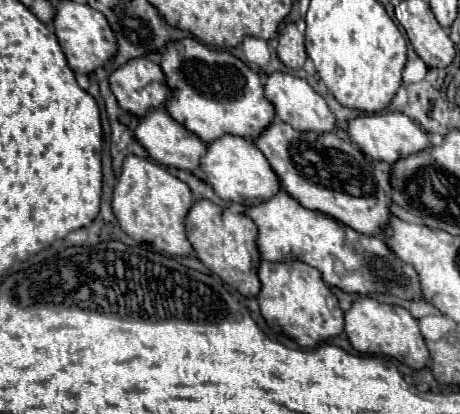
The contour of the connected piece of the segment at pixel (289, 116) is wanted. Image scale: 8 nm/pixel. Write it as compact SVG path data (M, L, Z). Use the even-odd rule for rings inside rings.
M272 73L268 75L264 91L276 109L276 117L292 125L294 129L304 129L304 131L314 131L314 133L330 133L336 129L336 117L328 109L326 101L306 83L306 79L300 79L288 73Z

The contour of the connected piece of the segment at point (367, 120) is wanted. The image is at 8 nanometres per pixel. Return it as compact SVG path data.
M388 111L388 113L374 113L374 115L360 115L354 121L348 123L346 133L352 143L356 143L368 157L376 161L386 161L392 165L392 161L398 161L400 157L408 157L408 153L416 153L416 149L428 149L430 139L428 133L408 115L400 111Z

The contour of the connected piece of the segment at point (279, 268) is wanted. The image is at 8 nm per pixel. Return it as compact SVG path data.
M262 261L258 277L262 283L262 291L258 293L260 311L266 323L270 317L272 329L292 337L302 347L316 347L316 343L328 341L344 331L344 311L340 309L334 293L322 281L318 269L302 261Z

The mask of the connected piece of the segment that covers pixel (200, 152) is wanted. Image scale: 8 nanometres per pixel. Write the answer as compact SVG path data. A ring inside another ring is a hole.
M152 109L146 117L142 117L134 131L134 137L148 149L152 159L156 159L158 163L162 163L166 167L176 167L176 169L184 169L184 171L196 171L200 167L200 157L204 157L204 149L206 149L206 145L200 141L200 137L196 137L194 133L184 129L162 109Z

